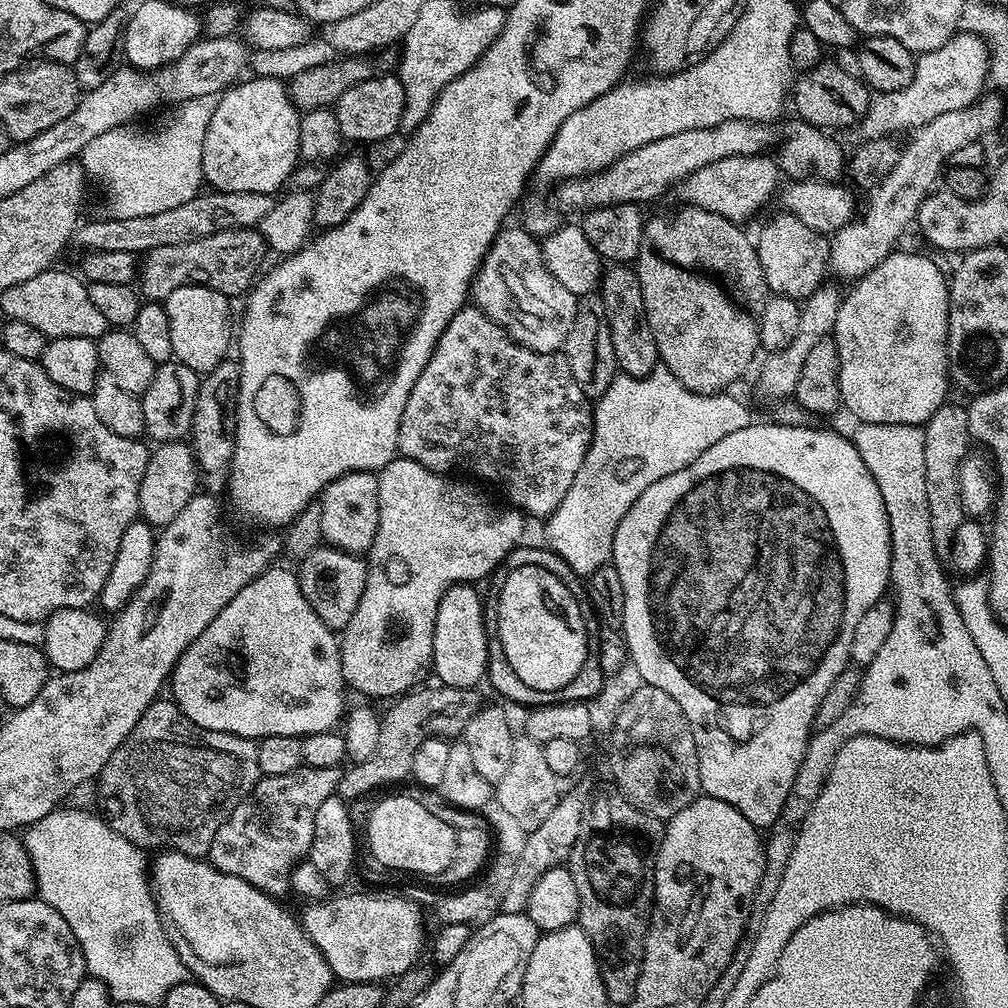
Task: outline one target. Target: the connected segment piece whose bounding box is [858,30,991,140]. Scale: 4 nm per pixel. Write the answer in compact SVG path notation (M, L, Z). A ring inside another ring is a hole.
M967 30L959 31L944 46L917 57L910 85L902 90L873 95L858 125L858 132L864 140L891 137L904 130L913 132L940 114L964 109L983 95L984 82L987 83L990 71L991 51L987 41Z

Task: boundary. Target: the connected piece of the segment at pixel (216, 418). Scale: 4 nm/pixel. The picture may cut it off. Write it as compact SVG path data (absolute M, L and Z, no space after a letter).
M225 358L213 372L207 373L200 381L198 402L194 402L190 443L201 473L223 473L232 463L236 441L236 399L239 389L240 365L232 358Z

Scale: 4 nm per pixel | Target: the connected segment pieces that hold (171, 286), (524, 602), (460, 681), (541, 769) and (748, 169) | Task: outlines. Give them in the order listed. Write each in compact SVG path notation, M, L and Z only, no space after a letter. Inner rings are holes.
M256 228L222 230L210 238L178 242L178 246L158 246L146 253L139 265L138 288L148 302L163 302L174 290L195 284L218 290L229 298L243 297L253 287L264 256L266 245Z
M517 563L515 567L505 574L496 596L494 623L496 636L502 642L502 654L506 654L510 670L518 674L523 684L534 690L557 692L576 677L578 670L582 670L582 662L586 662L586 628L579 613L579 602L575 600L572 588L564 585L561 577L550 574L550 570L542 570L537 564Z
M455 584L442 594L436 611L434 622L434 654L432 655L431 671L445 688L476 688L479 680L485 679L488 671L488 639L484 625L484 608L480 605L480 596L475 592L472 584Z
M520 734L514 742L514 755L510 757L510 766L506 774L494 785L494 800L500 803L503 815L515 817L526 833L532 832L549 817L550 812L558 806L562 797L561 777L550 770L546 757L542 755L543 744L534 742L534 738Z
M768 154L758 156L727 156L722 162L710 162L710 166L702 166L702 170L694 170L687 180L681 180L678 191L685 205L693 208L705 208L714 214L722 214L722 218L745 222L768 199L778 192L776 183L782 180L779 163Z

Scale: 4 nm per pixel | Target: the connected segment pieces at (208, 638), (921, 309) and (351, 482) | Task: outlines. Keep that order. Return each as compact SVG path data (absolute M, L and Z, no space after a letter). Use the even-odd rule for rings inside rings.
M269 566L258 578L254 578L254 582L250 582L241 592L234 594L234 598L230 598L230 602L220 611L218 618L214 618L214 622L210 622L210 626L206 626L206 630L202 630L202 634L197 640L190 642L190 646L181 654L179 662L172 670L170 677L171 699L175 700L176 707L180 709L184 719L192 721L199 728L245 736L247 740L259 742L262 737L270 734L290 734L303 738L319 732L331 732L341 723L342 713L346 708L346 705L344 706L346 685L342 674L340 640L337 633L328 628L326 622L322 622L322 618L318 618L318 614L314 614L310 602L306 602L306 594L302 594L299 575L293 569L291 572L288 568L276 567Z
M895 250L874 270L867 272L861 280L855 281L848 294L841 299L838 310L837 322L834 331L834 339L838 346L838 362L840 363L840 399L845 409L849 408L862 424L919 424L928 423L928 419L934 414L934 410L946 403L949 399L950 377L948 374L948 286L946 272L936 268L936 264L928 256L920 252L901 252Z
M344 472L342 478L330 482L318 497L322 506L323 543L355 556L364 556L374 546L374 534L378 534L378 475L374 472Z

